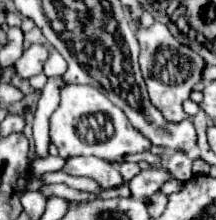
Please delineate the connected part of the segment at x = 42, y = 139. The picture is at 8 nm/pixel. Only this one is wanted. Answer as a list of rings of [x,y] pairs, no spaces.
[[[48,77],[48,83],[42,89],[42,97],[38,101],[38,109],[34,113],[34,123],[32,123],[34,125],[34,155],[38,159],[48,157],[48,145],[50,145],[48,119],[58,107],[62,87],[64,87],[62,77]]]

